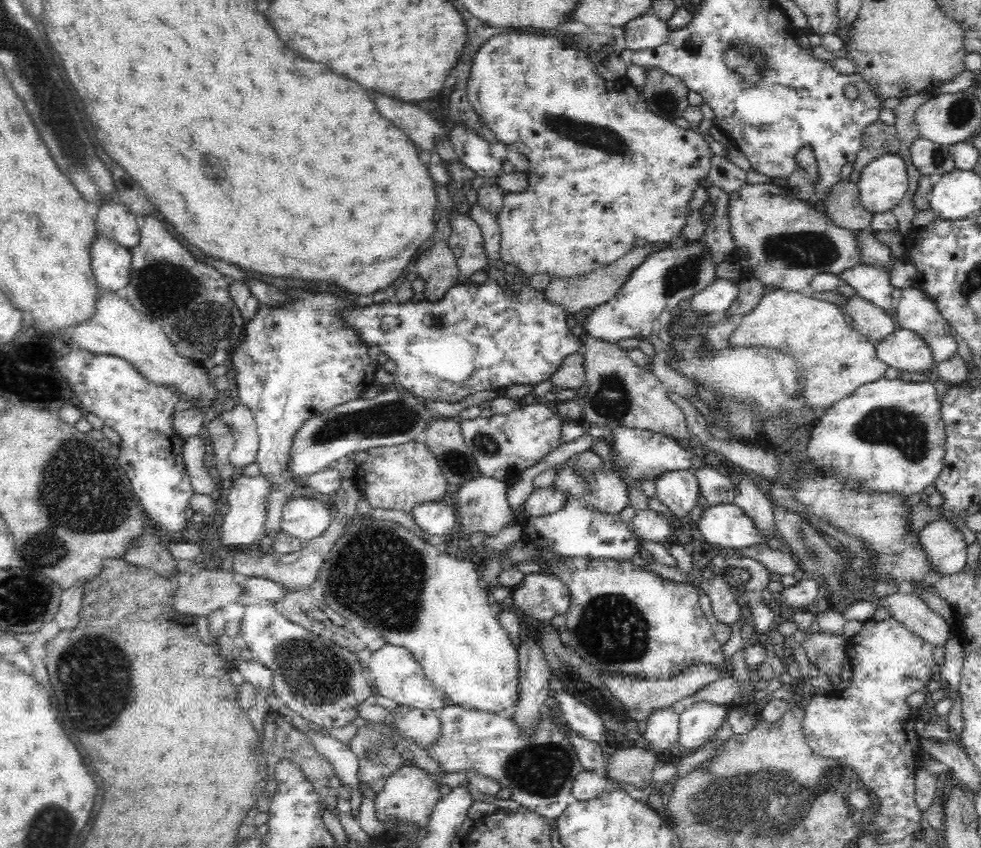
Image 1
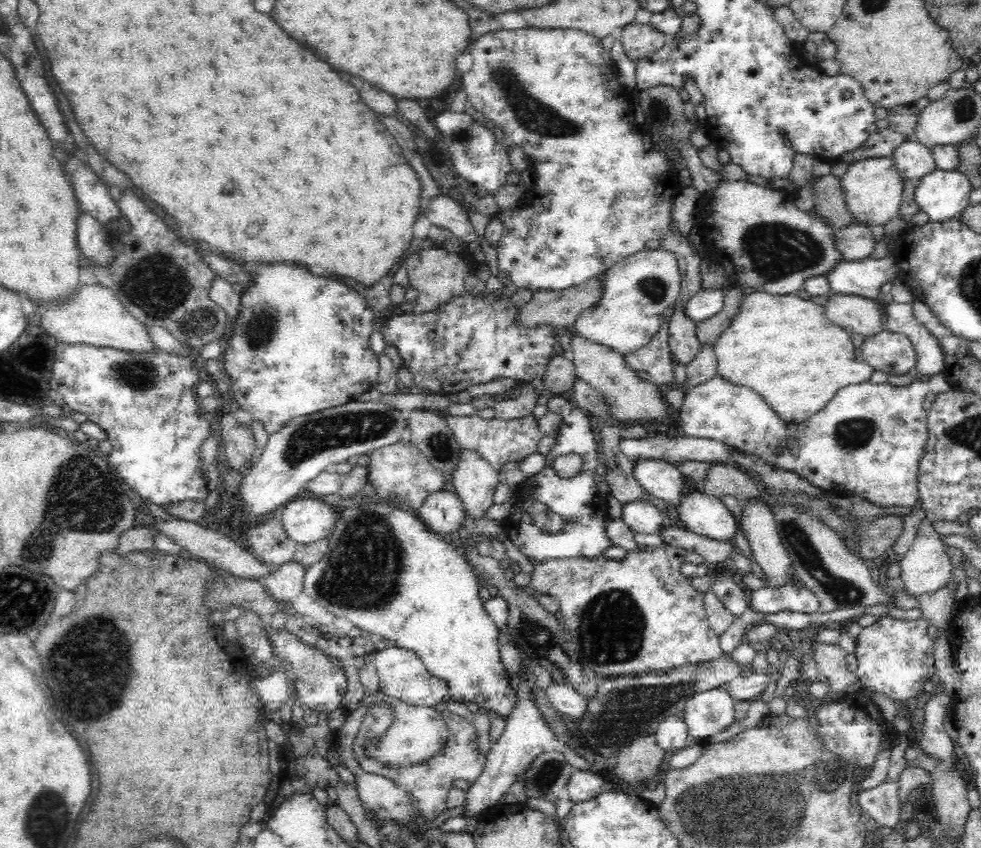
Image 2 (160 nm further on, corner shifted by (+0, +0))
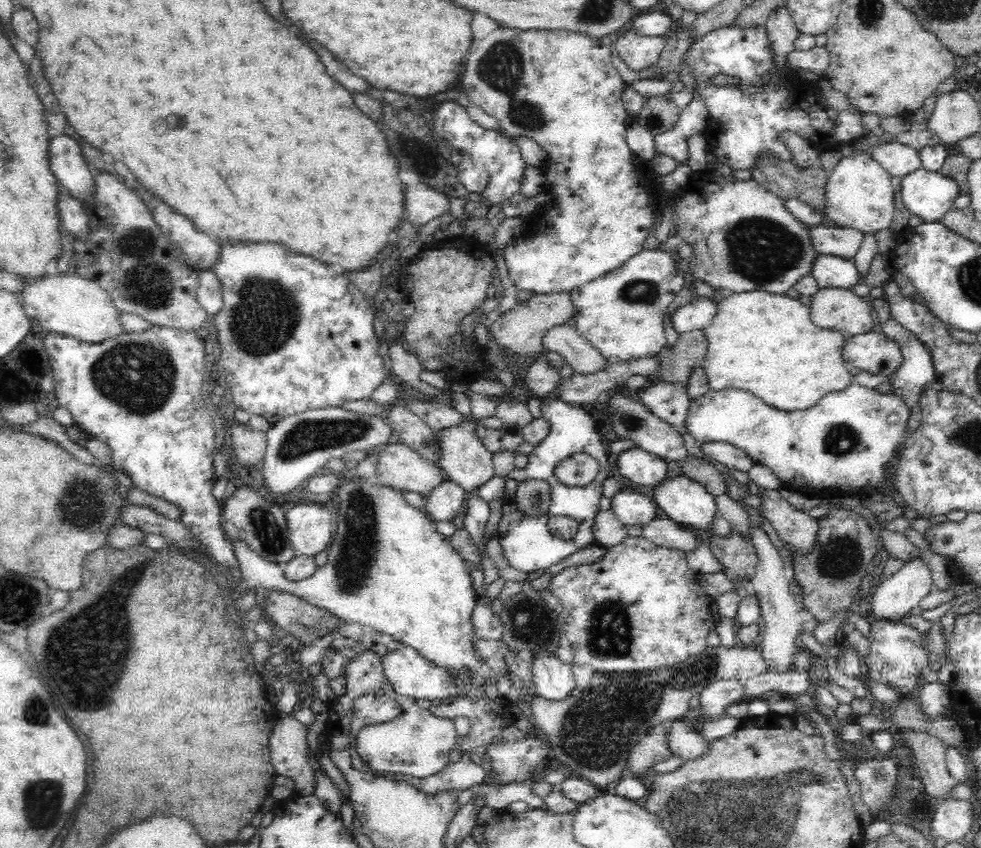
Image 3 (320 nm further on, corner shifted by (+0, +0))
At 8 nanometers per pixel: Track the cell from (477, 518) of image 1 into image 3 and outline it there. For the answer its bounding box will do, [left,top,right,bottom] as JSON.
[438,418,495,494]

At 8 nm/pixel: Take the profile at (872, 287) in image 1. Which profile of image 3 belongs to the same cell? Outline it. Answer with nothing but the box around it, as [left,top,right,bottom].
[812,256,860,288]

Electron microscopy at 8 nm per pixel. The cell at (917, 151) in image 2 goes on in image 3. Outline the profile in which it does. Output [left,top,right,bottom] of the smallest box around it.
[866,143,923,188]

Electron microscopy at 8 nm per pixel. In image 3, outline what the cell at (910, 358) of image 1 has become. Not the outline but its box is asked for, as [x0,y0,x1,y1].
[843,329,904,378]

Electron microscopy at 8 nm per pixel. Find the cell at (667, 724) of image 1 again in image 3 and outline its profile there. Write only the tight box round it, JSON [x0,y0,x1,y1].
[665,719,708,761]

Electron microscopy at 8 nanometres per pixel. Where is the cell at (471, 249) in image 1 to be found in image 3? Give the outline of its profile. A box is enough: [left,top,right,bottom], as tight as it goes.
[406,181,451,224]

